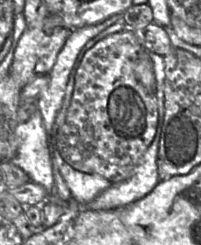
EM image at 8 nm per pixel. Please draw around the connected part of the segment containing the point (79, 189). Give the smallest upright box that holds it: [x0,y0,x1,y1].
[49,72,112,203]

